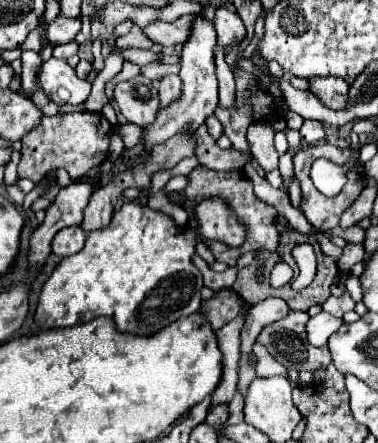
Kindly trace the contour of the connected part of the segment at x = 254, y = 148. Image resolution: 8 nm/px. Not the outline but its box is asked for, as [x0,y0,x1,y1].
[247,123,279,173]

